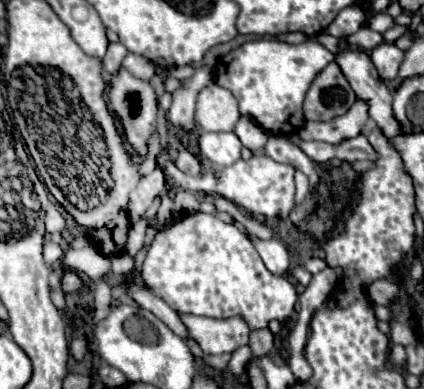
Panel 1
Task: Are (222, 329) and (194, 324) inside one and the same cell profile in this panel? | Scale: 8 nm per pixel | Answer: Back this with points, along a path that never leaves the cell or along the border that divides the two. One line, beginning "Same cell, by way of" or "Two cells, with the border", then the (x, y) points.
Same cell, by way of (208, 327)

